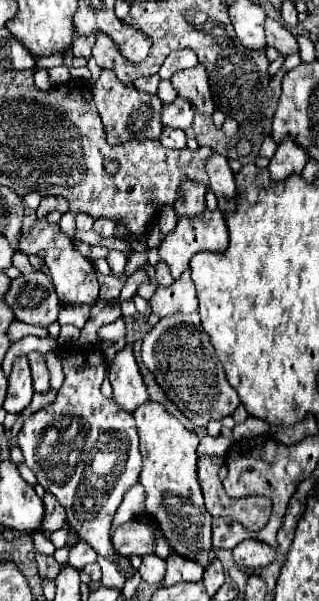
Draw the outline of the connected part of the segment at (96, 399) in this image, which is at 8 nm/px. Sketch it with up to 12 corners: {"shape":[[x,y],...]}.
{"shape":[[100,349],[60,359],[18,443],[68,525],[130,579],[110,525],[142,465]]}

